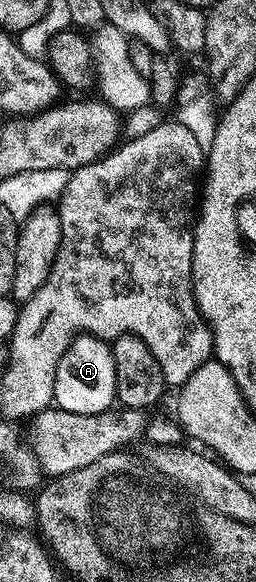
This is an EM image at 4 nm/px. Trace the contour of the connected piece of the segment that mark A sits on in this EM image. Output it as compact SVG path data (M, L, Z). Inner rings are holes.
M78 335L59 361L59 369L55 369L53 402L56 410L84 415L103 413L114 406L116 397L117 378L112 346L94 335Z

